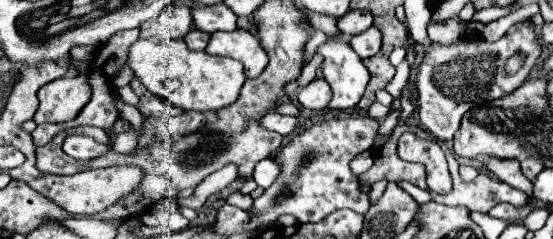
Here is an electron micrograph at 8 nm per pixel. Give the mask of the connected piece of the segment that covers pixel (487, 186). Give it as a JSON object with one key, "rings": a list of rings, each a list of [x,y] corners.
{"rings":[[[436,141],[446,159],[448,159],[448,167],[452,173],[452,191],[448,195],[438,195],[432,193],[436,203],[444,203],[444,205],[452,205],[452,207],[466,207],[470,211],[480,211],[480,213],[488,213],[492,207],[496,207],[498,203],[512,203],[512,205],[524,205],[526,203],[526,195],[514,187],[510,187],[508,183],[502,183],[500,179],[480,173],[472,183],[464,183],[458,175],[458,163],[452,155],[452,151],[446,147],[446,143]]]}

